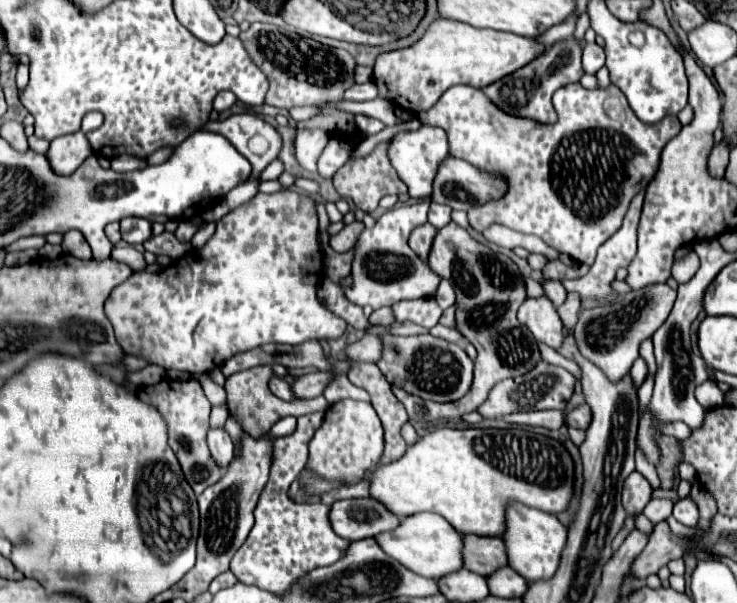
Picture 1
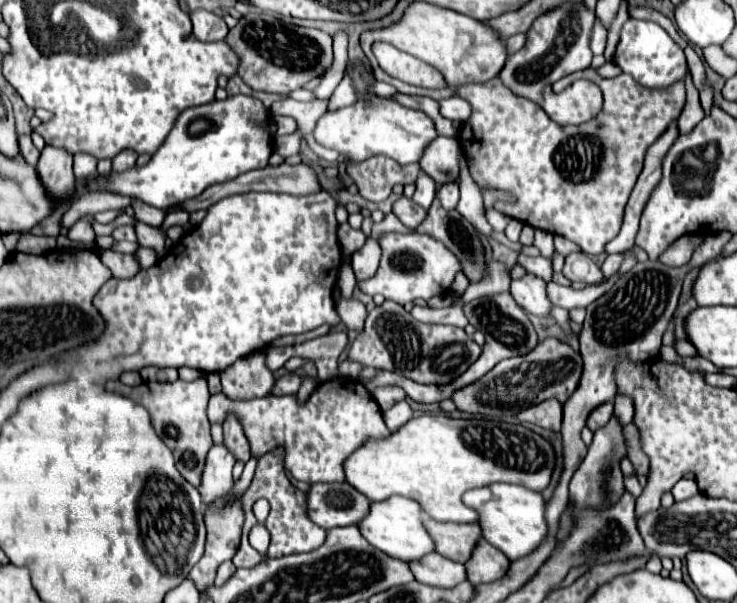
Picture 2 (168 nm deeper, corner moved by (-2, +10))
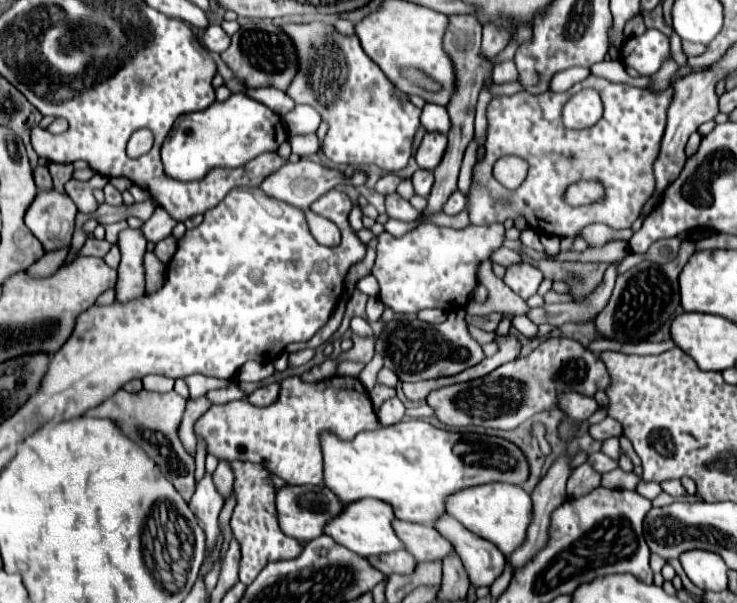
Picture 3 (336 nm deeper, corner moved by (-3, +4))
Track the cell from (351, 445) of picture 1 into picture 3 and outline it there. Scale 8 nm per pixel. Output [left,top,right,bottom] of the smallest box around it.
[196,376,380,484]

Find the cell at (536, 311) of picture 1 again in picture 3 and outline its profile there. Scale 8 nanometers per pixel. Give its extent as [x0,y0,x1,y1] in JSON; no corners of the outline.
[504,262,542,300]

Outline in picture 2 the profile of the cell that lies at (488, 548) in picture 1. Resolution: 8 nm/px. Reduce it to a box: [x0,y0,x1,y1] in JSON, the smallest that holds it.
[427,520,481,564]

